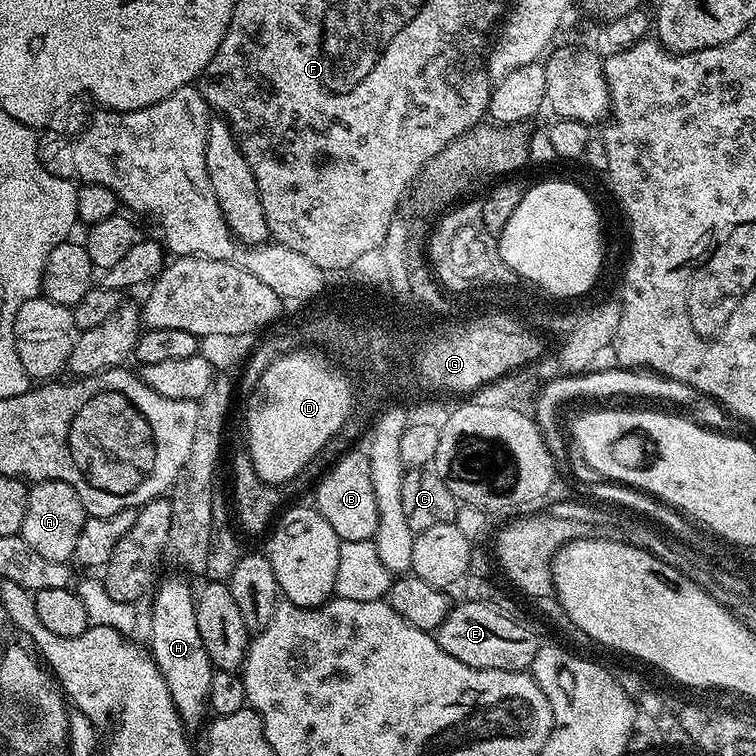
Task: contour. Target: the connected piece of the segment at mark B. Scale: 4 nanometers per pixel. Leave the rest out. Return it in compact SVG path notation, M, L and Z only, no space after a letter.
M349 450L344 453L321 478L315 481L316 511L334 526L334 534L341 540L362 542L372 540L378 530L378 502L374 499L374 482L370 482L370 462L367 451Z

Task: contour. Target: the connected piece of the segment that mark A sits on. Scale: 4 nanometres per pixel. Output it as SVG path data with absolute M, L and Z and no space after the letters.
M42 480L27 489L26 518L22 518L18 535L34 554L42 554L50 562L68 564L75 557L78 534L82 534L85 519L82 498L78 498L74 486L61 480Z

